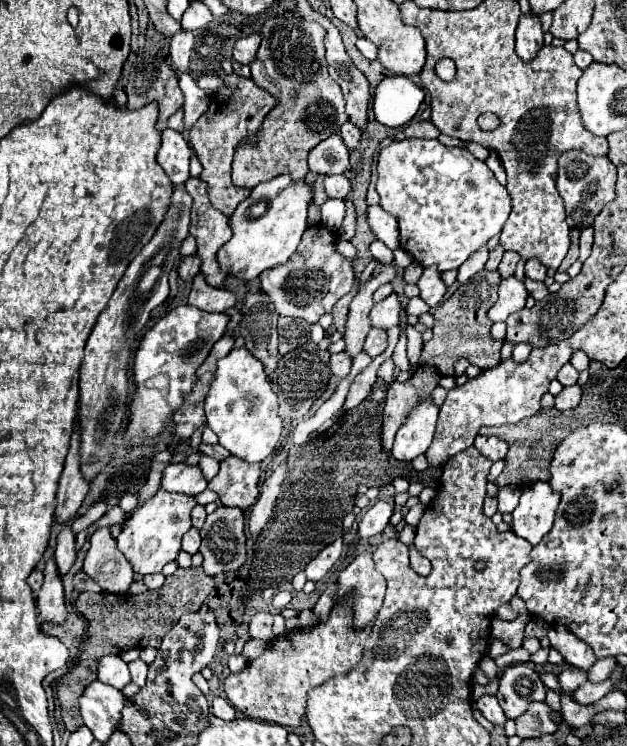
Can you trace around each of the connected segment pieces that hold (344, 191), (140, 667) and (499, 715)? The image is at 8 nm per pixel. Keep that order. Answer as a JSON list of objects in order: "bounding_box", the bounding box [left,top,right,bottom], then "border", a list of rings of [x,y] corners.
[{"bounding_box":[326,175,350,199],"border":[[[326,175],[326,193],[328,197],[344,199],[350,191],[350,181],[346,175]]]},{"bounding_box":[128,659,148,687],"border":[[[136,659],[136,661],[128,663],[128,665],[130,665],[132,681],[138,683],[140,687],[144,687],[144,683],[146,683],[146,673],[148,673],[148,665],[146,665],[142,659]]]},{"bounding_box":[476,695,506,725],"border":[[[482,695],[478,701],[476,701],[476,705],[478,705],[478,709],[482,711],[482,715],[490,721],[490,723],[494,723],[494,725],[504,725],[504,721],[506,721],[506,717],[504,717],[504,711],[502,711],[502,707],[500,707],[500,703],[498,703],[498,699],[494,697],[494,695]]]}]

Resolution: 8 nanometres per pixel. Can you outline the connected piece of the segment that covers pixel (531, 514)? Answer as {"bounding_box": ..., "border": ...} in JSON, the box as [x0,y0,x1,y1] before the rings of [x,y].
{"bounding_box":[512,481,560,545],"border":[[[536,481],[524,487],[518,507],[514,509],[512,531],[526,539],[530,545],[538,545],[542,537],[554,525],[554,513],[560,503],[560,493],[550,487],[548,481]]]}

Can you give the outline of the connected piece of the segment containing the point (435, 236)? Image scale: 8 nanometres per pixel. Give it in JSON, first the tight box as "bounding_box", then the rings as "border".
{"bounding_box":[376,139,512,271],"border":[[[402,139],[384,147],[378,157],[376,189],[380,193],[380,205],[398,217],[400,247],[422,267],[436,263],[440,271],[458,269],[474,251],[502,231],[512,211],[512,199],[506,187],[496,181],[484,161],[476,159],[468,149],[446,147],[438,139]]]}

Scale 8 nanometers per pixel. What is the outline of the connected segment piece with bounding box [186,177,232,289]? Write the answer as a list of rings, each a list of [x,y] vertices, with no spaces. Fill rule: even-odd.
[[[196,177],[196,179],[188,179],[188,183],[186,183],[186,191],[188,191],[190,197],[194,199],[192,209],[190,209],[190,235],[196,239],[196,243],[198,243],[198,255],[202,257],[200,273],[204,275],[204,279],[206,279],[206,283],[208,283],[210,287],[222,289],[222,287],[226,285],[226,277],[228,277],[228,273],[222,271],[222,269],[218,267],[216,253],[218,253],[220,247],[222,247],[224,243],[228,243],[230,237],[232,237],[230,221],[228,221],[218,209],[210,207],[210,201],[206,199],[206,187],[202,187],[202,183],[200,183],[198,177]]]

